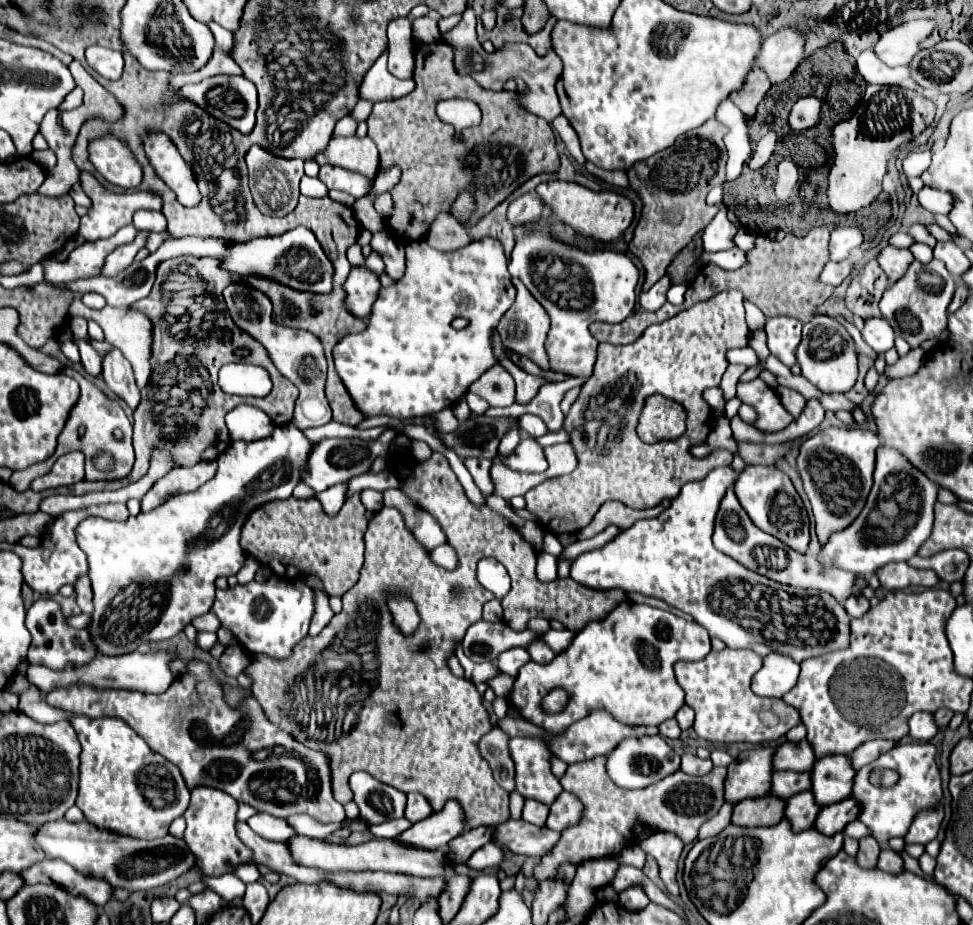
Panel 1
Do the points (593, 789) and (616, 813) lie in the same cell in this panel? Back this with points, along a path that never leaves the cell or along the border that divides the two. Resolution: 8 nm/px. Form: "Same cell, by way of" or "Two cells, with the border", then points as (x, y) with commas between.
Same cell, by way of (603, 801)

